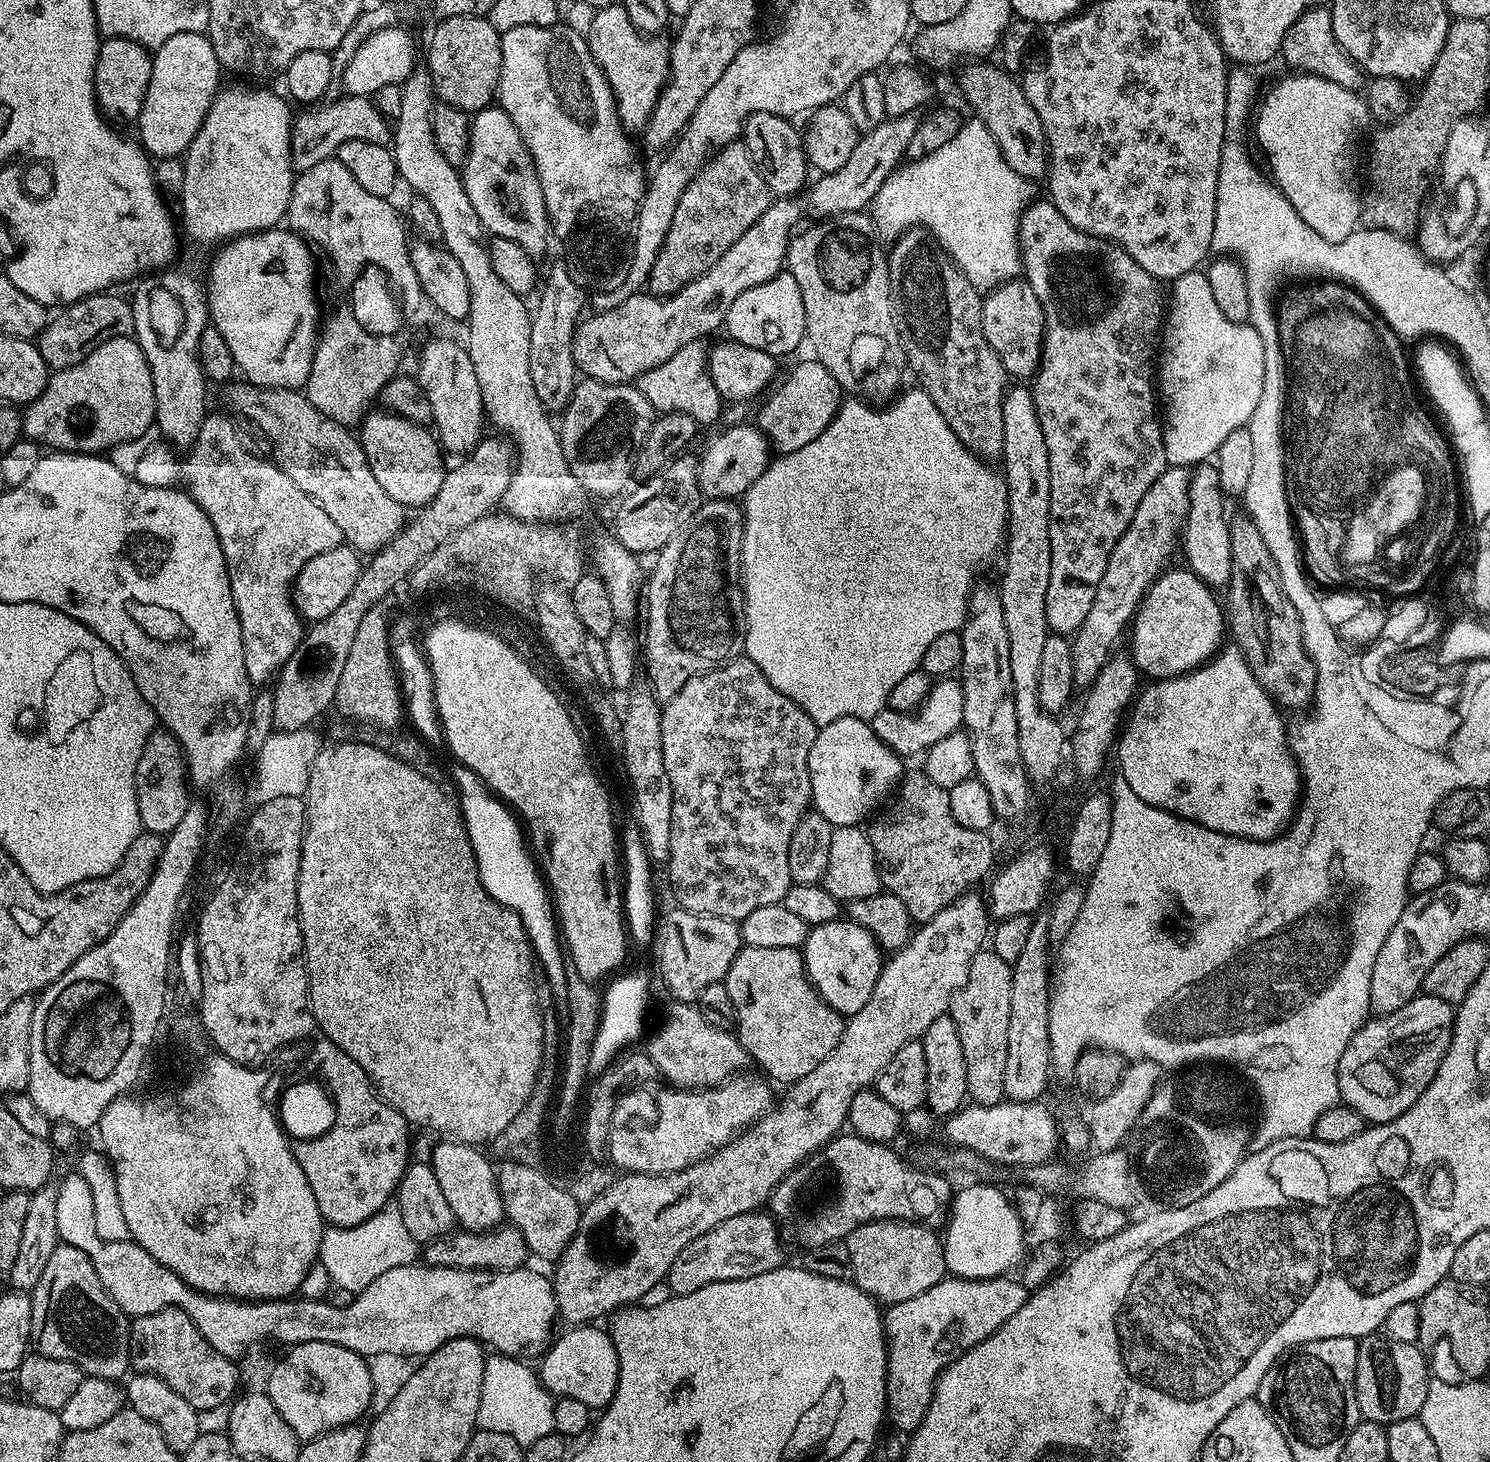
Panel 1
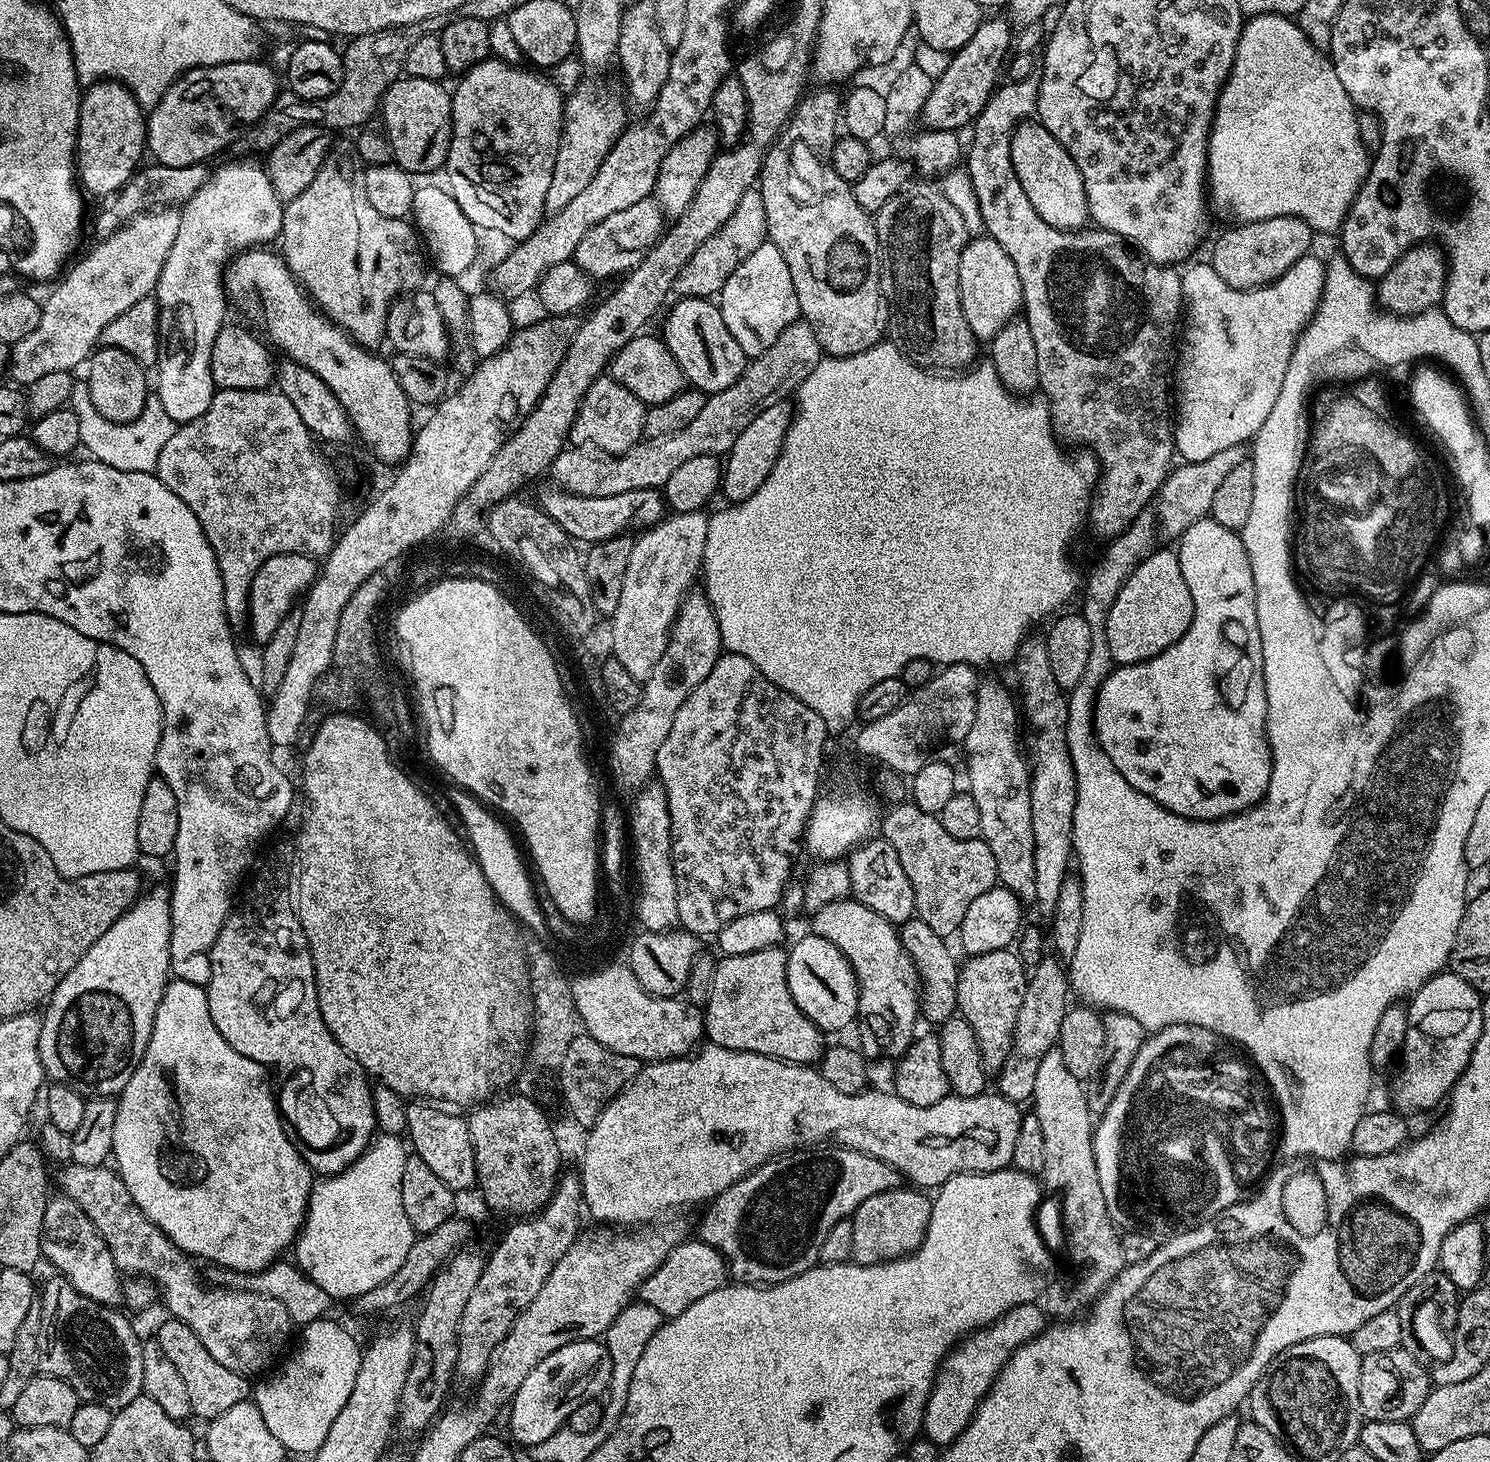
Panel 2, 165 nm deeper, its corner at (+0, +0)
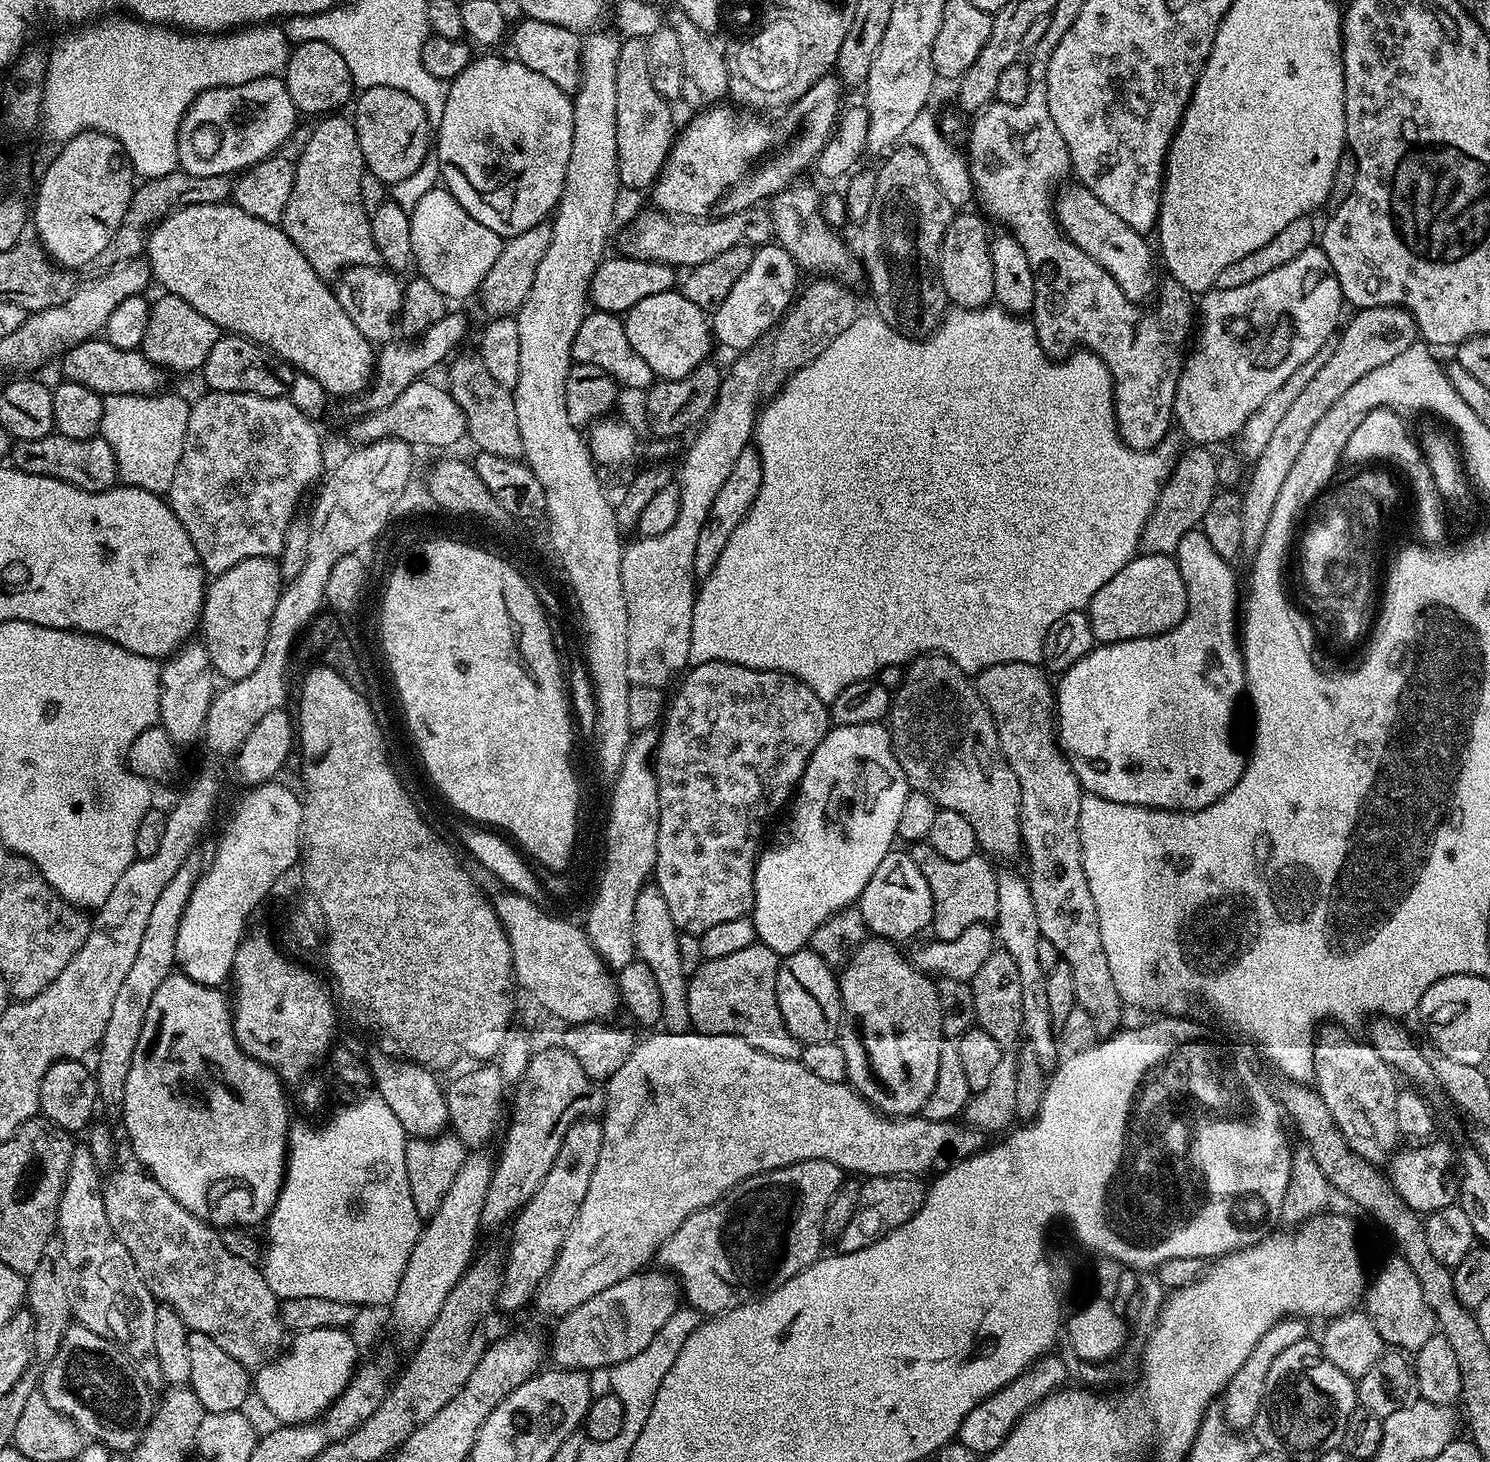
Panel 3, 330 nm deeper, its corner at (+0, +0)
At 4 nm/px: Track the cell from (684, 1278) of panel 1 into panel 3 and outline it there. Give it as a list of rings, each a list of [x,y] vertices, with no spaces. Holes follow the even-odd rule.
[[[648,1271],[635,1272],[614,1286],[606,1286],[602,1294],[594,1294],[594,1298],[582,1302],[555,1321],[550,1360],[556,1368],[607,1370],[618,1362],[626,1362],[626,1358],[634,1358],[634,1354],[650,1346],[654,1334],[658,1334],[681,1307],[682,1289],[676,1277],[667,1271]]]

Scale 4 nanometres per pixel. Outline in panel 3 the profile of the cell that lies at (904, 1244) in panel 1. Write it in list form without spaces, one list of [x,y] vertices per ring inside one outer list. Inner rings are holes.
[[[874,1176],[863,1181],[858,1198],[858,1210],[854,1210],[854,1218],[850,1218],[850,1223],[846,1225],[846,1230],[842,1230],[838,1241],[840,1252],[857,1252],[866,1246],[870,1246],[876,1240],[882,1239],[888,1232],[892,1232],[898,1226],[902,1226],[906,1221],[912,1220],[914,1214],[918,1214],[920,1207],[924,1205],[926,1195],[925,1185],[920,1185],[921,1181],[914,1176]]]

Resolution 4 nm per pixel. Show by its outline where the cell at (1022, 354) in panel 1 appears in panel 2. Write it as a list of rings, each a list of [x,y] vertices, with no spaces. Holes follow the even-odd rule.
[[[987,234],[969,239],[968,245],[960,252],[958,262],[958,294],[962,302],[962,314],[977,341],[990,342],[1006,322],[1017,319],[1024,295],[1022,282],[1018,278],[1018,266],[1010,254],[998,246],[998,242]]]

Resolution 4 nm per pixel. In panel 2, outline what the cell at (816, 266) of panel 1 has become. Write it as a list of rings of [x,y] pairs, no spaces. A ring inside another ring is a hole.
[[[824,86],[819,90],[821,92],[816,92],[813,96],[811,94],[805,95],[801,99],[792,112],[788,123],[784,125],[780,137],[772,143],[772,147],[764,156],[764,165],[760,171],[758,181],[758,191],[762,194],[762,206],[766,206],[768,240],[774,246],[778,246],[778,250],[782,250],[782,258],[786,258],[786,266],[790,266],[790,278],[794,278],[794,290],[798,294],[801,317],[816,329],[816,337],[821,349],[828,356],[849,356],[850,354],[858,354],[885,339],[888,327],[888,305],[884,302],[884,293],[880,291],[880,243],[878,242],[873,213],[862,210],[862,206],[858,206],[858,202],[852,193],[852,184],[843,180],[838,174],[838,170],[834,170],[832,165],[832,147],[835,146],[838,139],[836,124],[838,128],[842,120],[842,96],[841,93],[836,93],[837,89],[832,86]]]

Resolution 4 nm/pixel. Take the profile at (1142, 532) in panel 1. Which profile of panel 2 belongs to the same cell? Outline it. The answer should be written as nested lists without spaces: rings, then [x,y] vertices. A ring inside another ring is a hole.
[[[1245,445],[1230,446],[1226,450],[1218,450],[1211,458],[1202,458],[1202,462],[1180,462],[1169,472],[1164,484],[1154,501],[1155,523],[1158,525],[1159,535],[1178,538],[1194,522],[1205,519],[1212,511],[1214,493],[1218,485],[1246,458]]]

